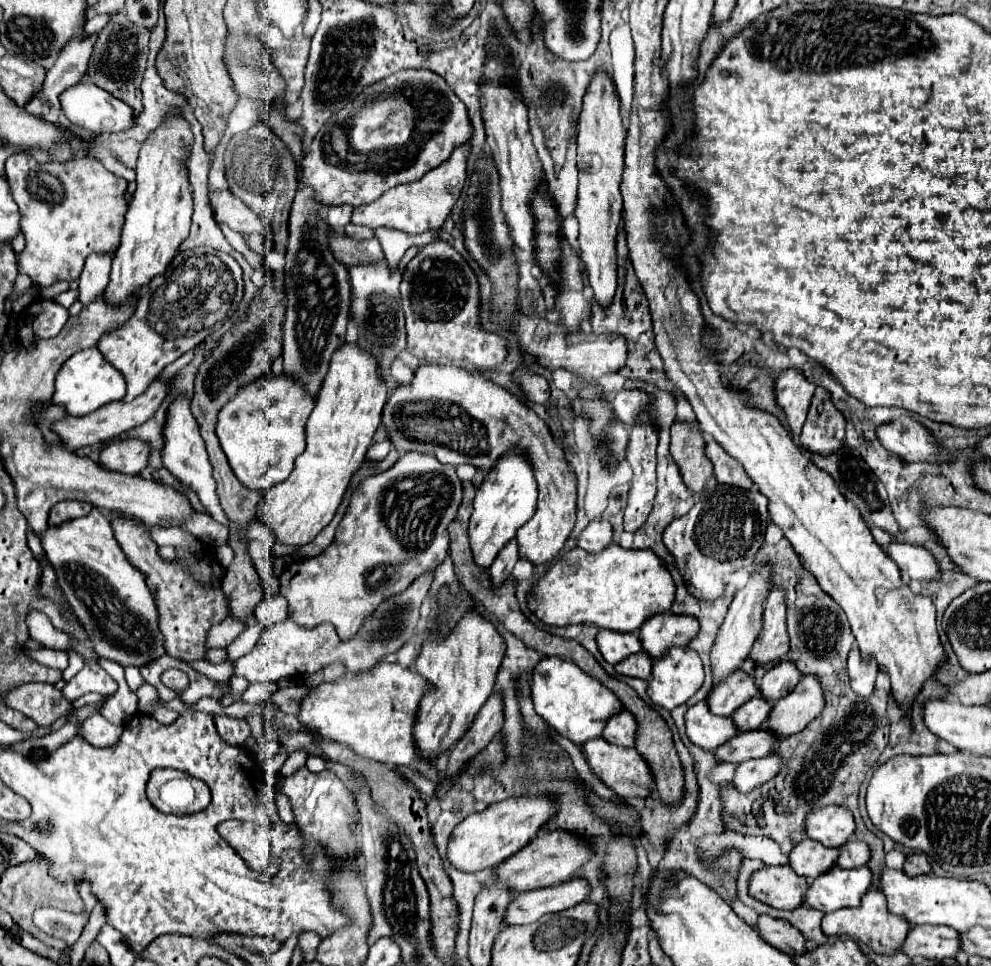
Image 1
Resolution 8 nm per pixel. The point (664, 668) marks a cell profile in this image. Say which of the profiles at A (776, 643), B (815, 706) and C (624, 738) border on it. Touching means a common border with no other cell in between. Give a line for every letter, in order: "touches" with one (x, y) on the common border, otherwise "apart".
A: apart
B: apart
C: apart

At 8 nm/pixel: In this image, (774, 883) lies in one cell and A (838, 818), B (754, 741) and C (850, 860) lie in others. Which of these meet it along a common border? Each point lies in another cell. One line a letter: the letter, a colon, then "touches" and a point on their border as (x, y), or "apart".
A: apart
B: apart
C: apart

